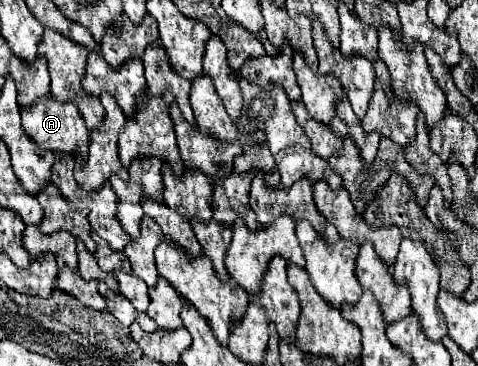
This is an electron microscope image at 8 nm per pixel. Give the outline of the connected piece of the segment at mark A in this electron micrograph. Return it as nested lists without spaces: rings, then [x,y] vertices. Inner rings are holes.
[[[48,94],[46,98],[32,104],[30,108],[22,108],[22,126],[24,126],[26,134],[34,142],[38,142],[38,146],[42,146],[50,152],[70,152],[70,154],[80,152],[82,156],[86,154],[88,128],[86,128],[86,122],[82,120],[82,114],[78,112],[78,106],[72,102],[64,104],[64,102],[56,100],[52,94]]]

